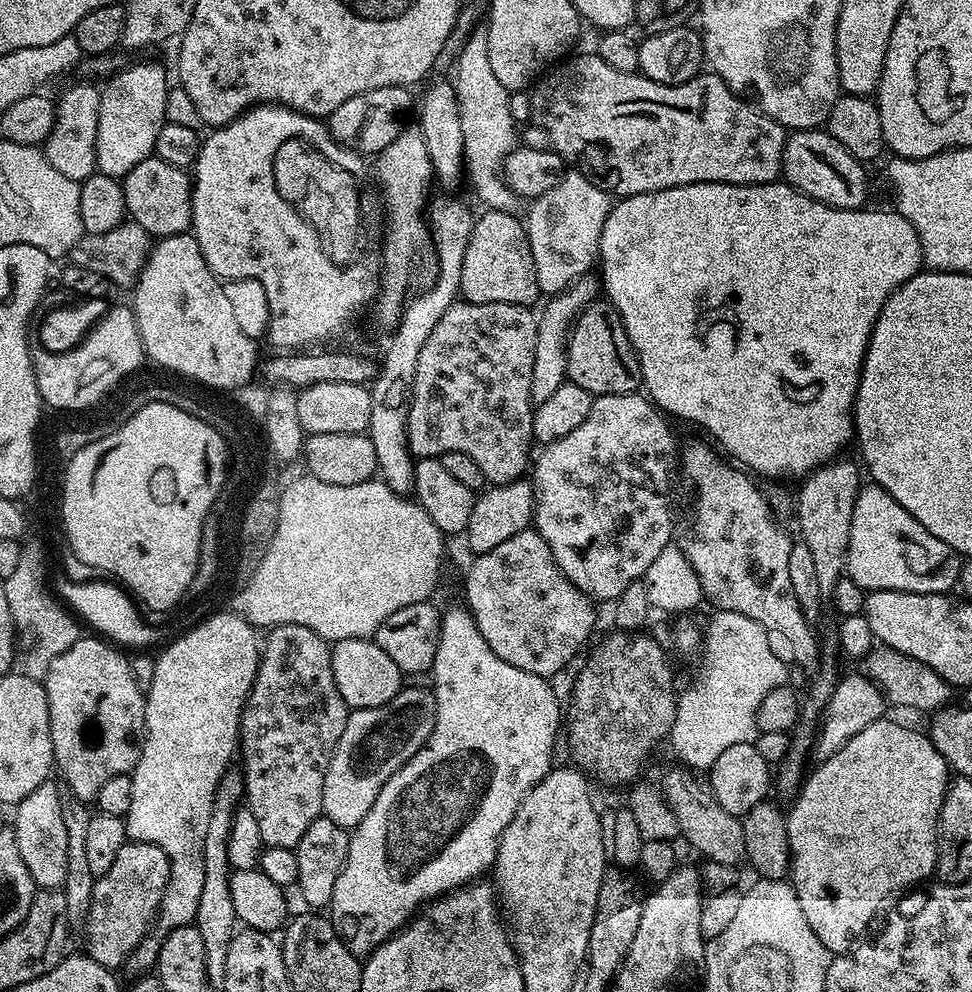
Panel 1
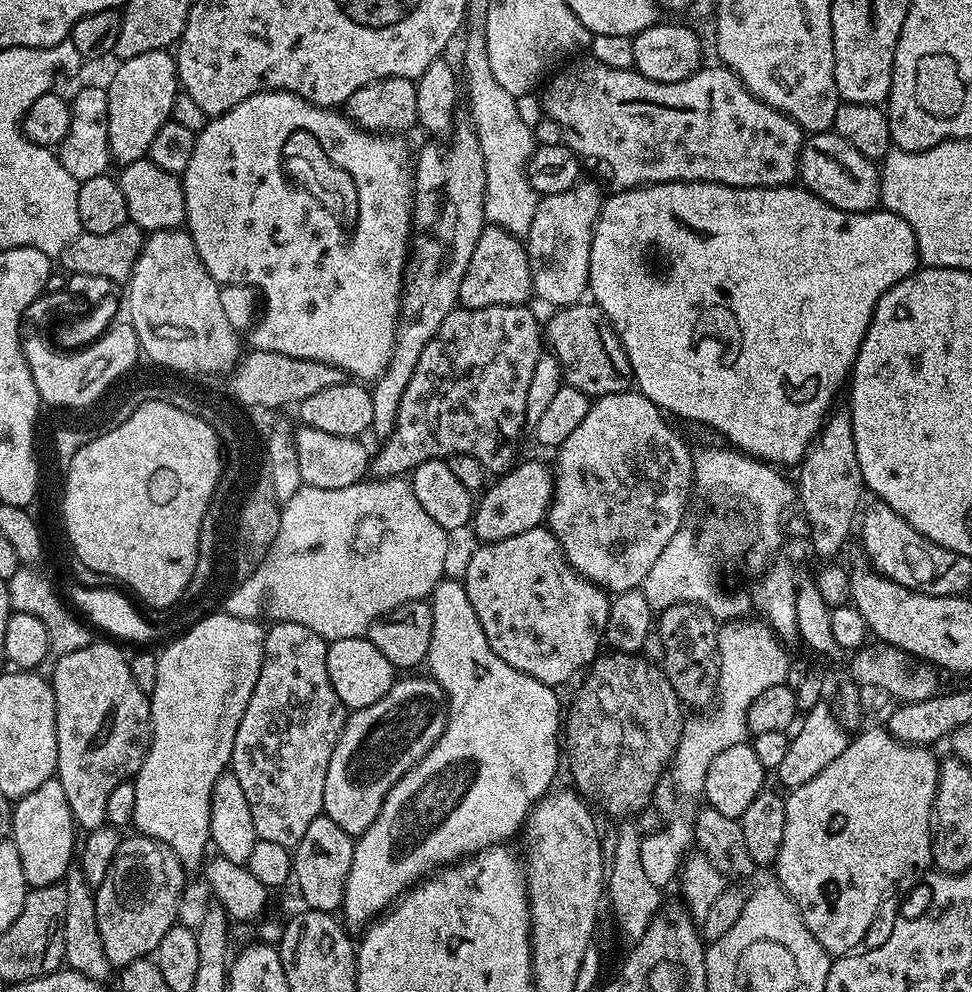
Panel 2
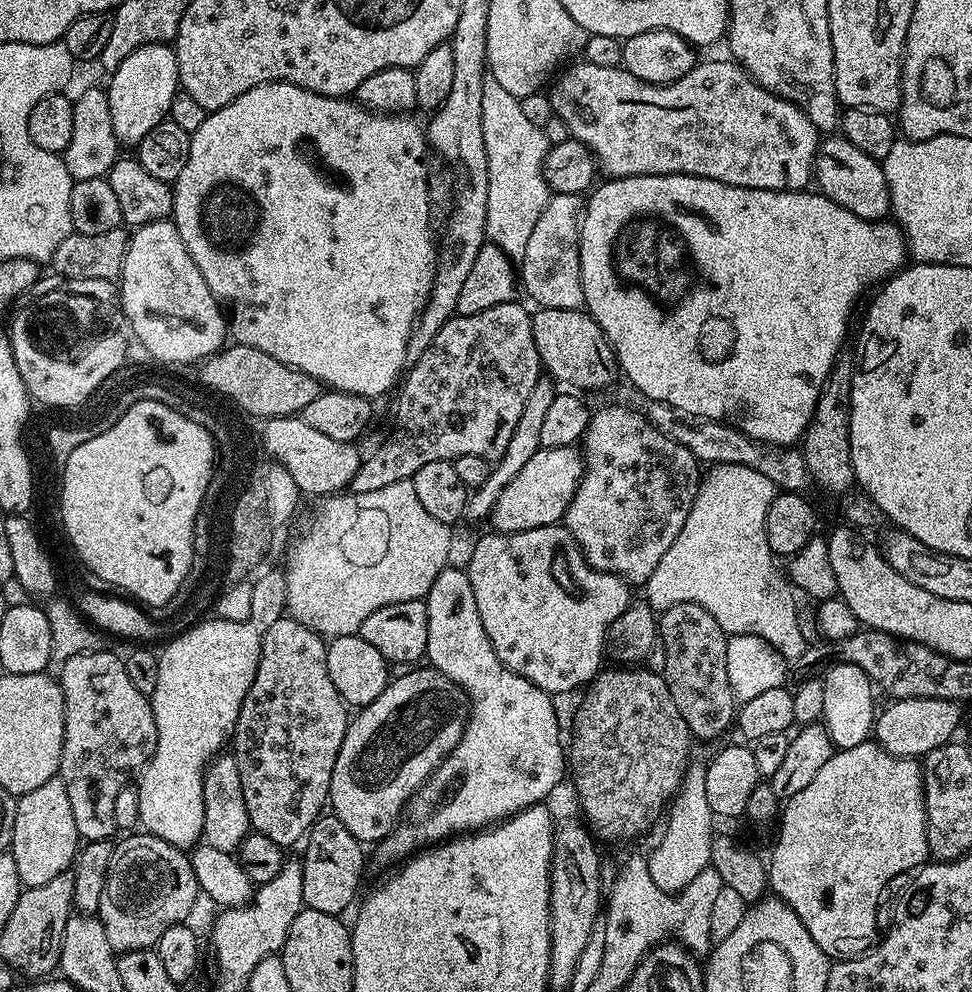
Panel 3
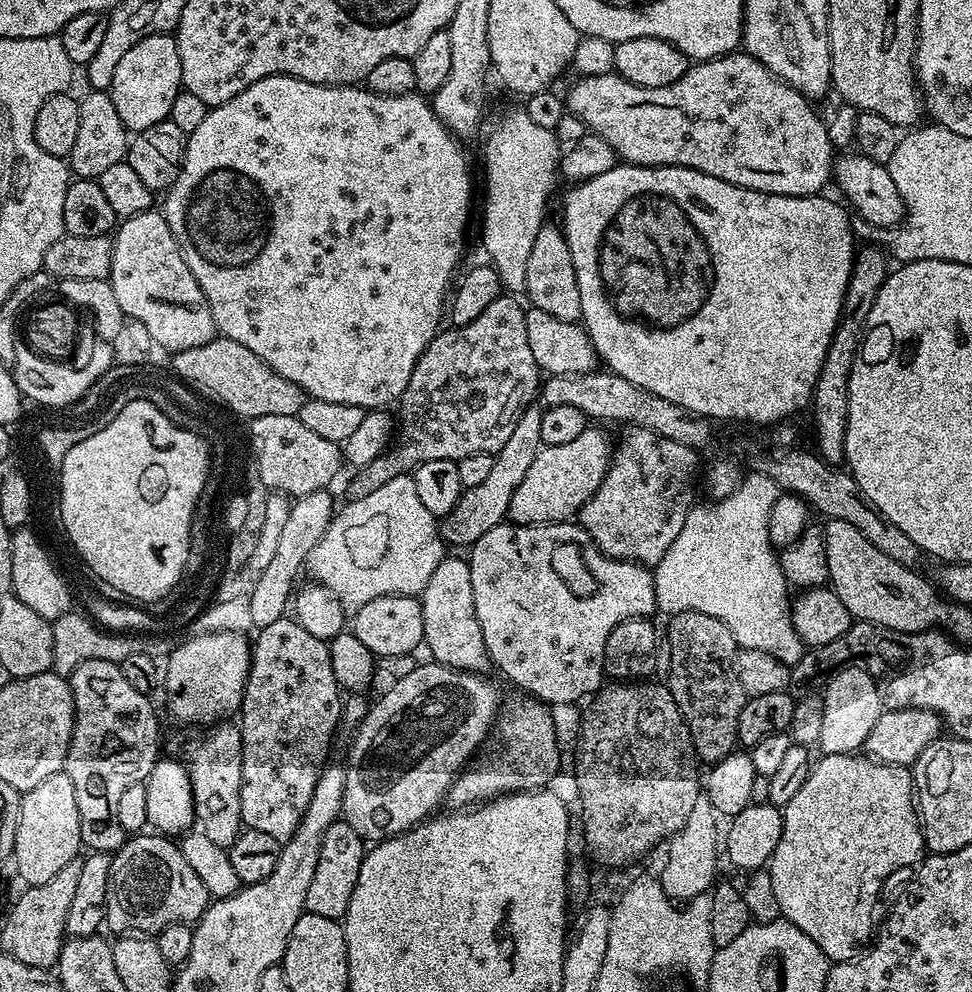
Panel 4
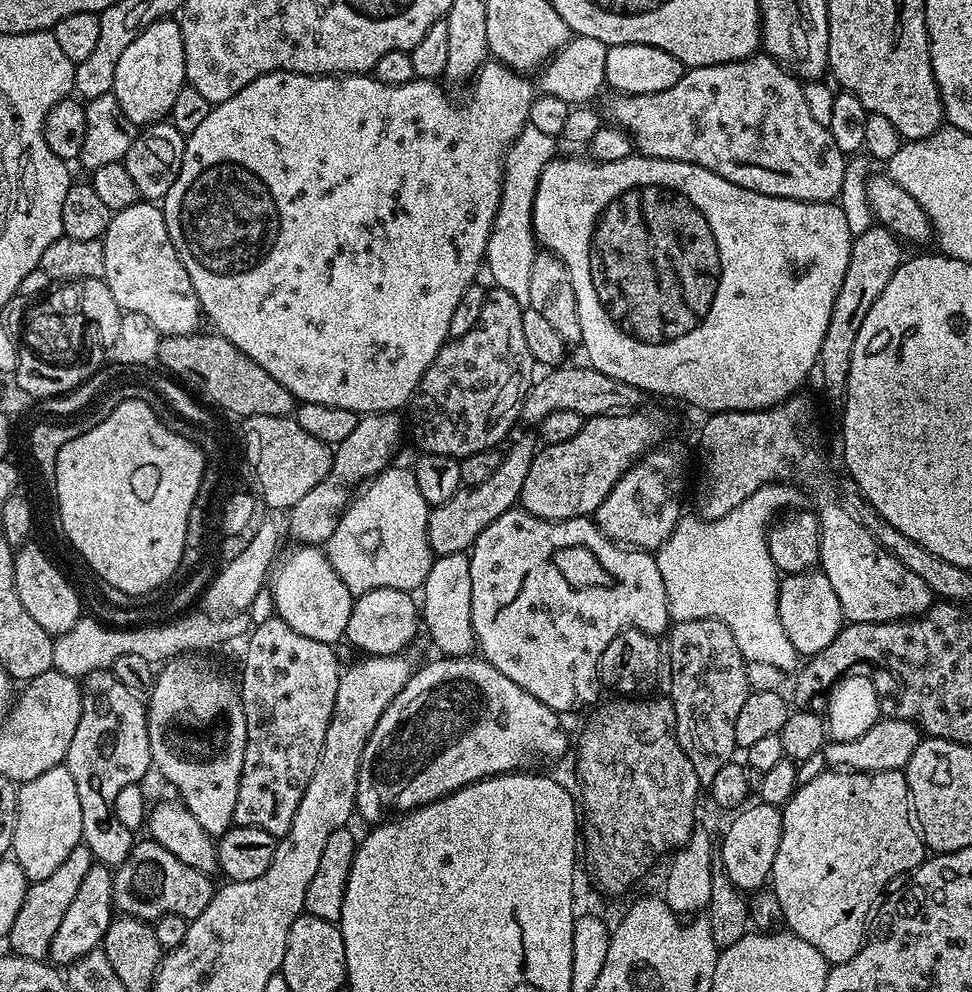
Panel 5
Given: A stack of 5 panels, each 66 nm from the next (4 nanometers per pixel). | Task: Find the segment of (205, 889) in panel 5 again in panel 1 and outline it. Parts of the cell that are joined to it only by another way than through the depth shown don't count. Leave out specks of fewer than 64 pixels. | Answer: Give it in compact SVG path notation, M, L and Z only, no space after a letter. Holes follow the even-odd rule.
M129 842L118 850L114 866L110 866L106 874L96 877L92 891L86 921L86 952L94 958L94 962L113 970L123 969L127 965L128 955L144 941L153 927L169 878L170 862L158 846Z

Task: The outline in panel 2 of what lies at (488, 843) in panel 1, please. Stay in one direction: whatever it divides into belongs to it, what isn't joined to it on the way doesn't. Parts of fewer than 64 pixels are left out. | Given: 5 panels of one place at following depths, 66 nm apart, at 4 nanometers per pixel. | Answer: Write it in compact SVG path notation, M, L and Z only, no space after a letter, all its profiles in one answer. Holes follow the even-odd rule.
M445 578L440 581L430 597L432 606L432 617L434 618L434 629L430 638L430 650L426 661L427 667L432 667L430 671L431 679L436 680L442 686L444 695L448 697L448 721L444 727L442 738L438 738L436 745L409 770L403 778L397 782L386 796L386 802L382 802L382 810L378 818L366 831L356 840L354 850L354 862L350 864L350 874L346 878L346 890L344 891L344 903L342 905L342 920L349 929L367 929L381 914L393 907L407 893L409 888L415 888L421 880L432 875L433 872L449 865L455 864L469 856L476 855L484 848L492 848L495 844L503 844L510 840L510 836L516 831L525 827L528 814L539 800L549 795L553 787L552 779L556 776L556 771L562 768L562 708L560 712L560 700L556 697L557 689L551 684L538 682L538 678L530 678L530 674L522 674L514 670L494 650L490 650L490 644L486 640L485 631L482 624L478 621L478 616L470 604L469 595L463 583L459 580Z

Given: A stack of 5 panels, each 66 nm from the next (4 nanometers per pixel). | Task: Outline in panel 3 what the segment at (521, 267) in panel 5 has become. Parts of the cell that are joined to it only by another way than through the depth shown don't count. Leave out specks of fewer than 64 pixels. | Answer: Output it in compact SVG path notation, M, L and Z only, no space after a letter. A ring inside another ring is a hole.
M491 78L485 79L482 92L482 134L490 181L486 238L518 262L524 256L527 239L552 195L544 176L545 156L551 144L544 129L531 125L527 120L519 97L507 93Z

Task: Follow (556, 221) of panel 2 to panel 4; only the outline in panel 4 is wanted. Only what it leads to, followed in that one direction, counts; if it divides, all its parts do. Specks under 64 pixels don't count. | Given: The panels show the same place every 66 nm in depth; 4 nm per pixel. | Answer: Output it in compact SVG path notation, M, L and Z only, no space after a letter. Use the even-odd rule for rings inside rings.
M546 222L538 232L538 238L531 247L530 259L527 261L526 282L524 292L528 296L527 303L538 310L546 310L546 314L554 314L554 318L562 318L562 322L577 322L582 317L582 298L578 290L578 274L574 270L574 258L570 254L568 239L564 236L563 227Z

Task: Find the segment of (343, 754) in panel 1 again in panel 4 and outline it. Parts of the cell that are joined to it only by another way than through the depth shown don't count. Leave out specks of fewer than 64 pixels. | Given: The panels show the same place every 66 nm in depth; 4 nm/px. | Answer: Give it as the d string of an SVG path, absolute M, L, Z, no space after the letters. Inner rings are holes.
M427 663L410 669L401 680L394 681L385 690L384 697L377 704L373 703L369 707L367 715L364 716L363 720L360 721L358 727L355 729L355 732L357 731L356 737L353 738L352 745L348 748L348 764L345 763L343 765L343 770L346 774L346 790L342 794L342 819L350 826L354 826L354 830L358 830L358 834L365 842L389 840L391 836L397 836L403 832L410 831L421 820L429 819L436 810L434 808L440 802L442 804L445 801L450 786L455 782L457 776L465 768L469 767L470 761L481 751L481 749L479 750L480 743L487 738L488 732L490 736L498 719L498 711L500 708L500 705L498 706L498 692L495 686L487 680L487 675L464 672L461 668L452 668L448 664Z

